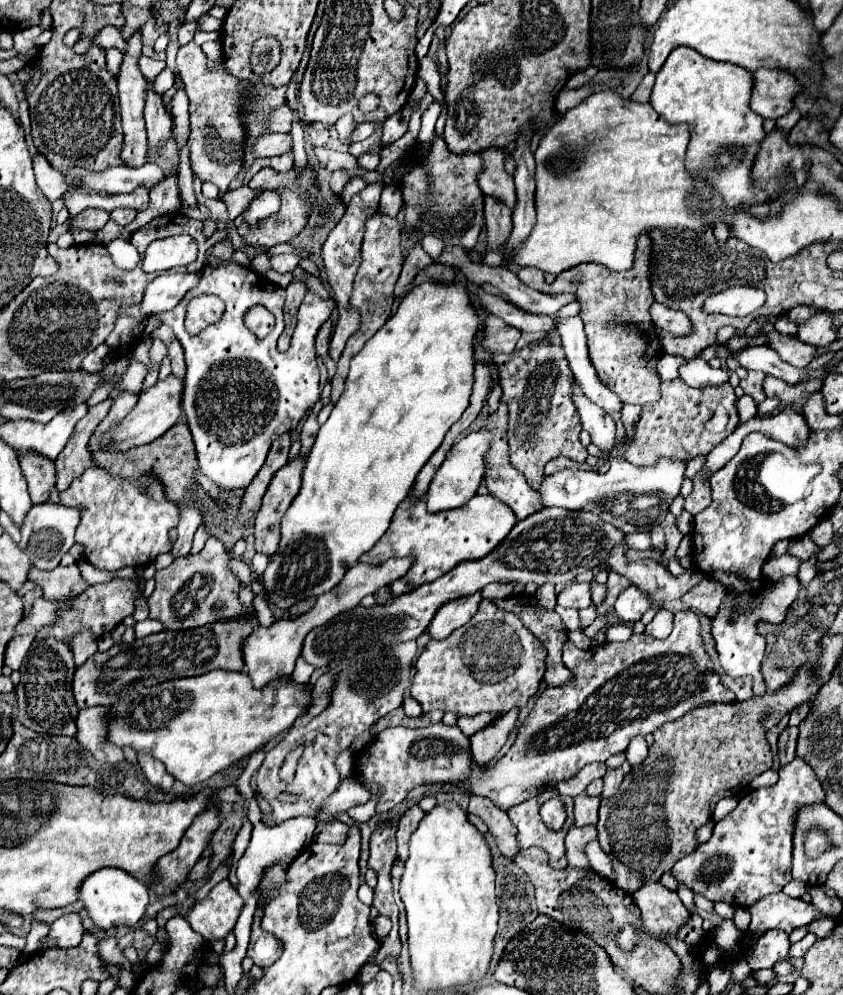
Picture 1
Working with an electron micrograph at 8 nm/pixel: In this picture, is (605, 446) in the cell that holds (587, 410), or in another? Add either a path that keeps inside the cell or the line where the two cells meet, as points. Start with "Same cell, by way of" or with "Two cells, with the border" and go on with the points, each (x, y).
Same cell, by way of (599, 428)

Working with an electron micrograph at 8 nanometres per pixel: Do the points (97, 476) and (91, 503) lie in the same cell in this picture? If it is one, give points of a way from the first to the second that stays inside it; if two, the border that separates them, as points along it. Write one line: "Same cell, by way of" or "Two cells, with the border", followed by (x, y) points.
Same cell, by way of (87, 496)

